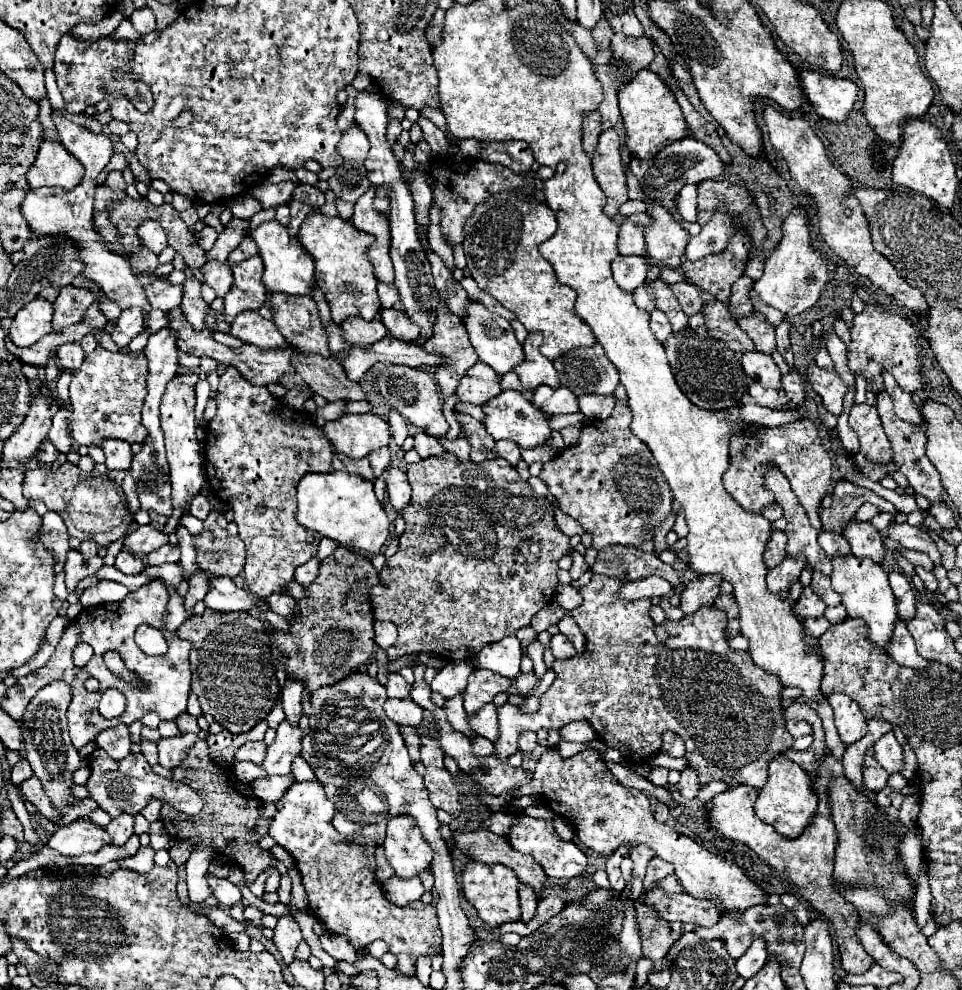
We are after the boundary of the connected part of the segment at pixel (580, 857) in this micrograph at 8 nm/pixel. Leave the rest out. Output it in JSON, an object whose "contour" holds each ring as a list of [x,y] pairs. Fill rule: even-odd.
{"contour":[[[522,816],[520,822],[512,828],[510,836],[508,836],[510,844],[520,850],[520,852],[528,852],[530,856],[536,858],[536,862],[546,868],[546,874],[548,876],[556,876],[556,878],[574,878],[574,876],[580,876],[582,870],[586,868],[586,854],[574,844],[574,842],[566,842],[562,840],[554,826],[552,826],[552,820],[538,820],[538,818],[530,818],[530,816]]]}

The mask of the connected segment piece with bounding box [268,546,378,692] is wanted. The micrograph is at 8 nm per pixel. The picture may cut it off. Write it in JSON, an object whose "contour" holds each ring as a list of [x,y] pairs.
{"contour":[[[338,546],[332,556],[320,562],[320,574],[316,582],[308,586],[308,598],[298,602],[300,620],[290,620],[290,634],[274,630],[272,640],[268,640],[268,646],[276,650],[276,660],[280,654],[286,654],[288,676],[300,678],[304,686],[314,692],[320,686],[330,686],[332,682],[346,678],[356,666],[368,662],[374,650],[374,616],[368,594],[376,582],[378,572],[370,558],[344,546]]]}

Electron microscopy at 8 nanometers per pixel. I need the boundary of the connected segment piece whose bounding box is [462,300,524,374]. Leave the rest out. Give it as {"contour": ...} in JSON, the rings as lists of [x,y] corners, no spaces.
{"contour":[[[468,302],[466,306],[466,314],[462,316],[462,324],[466,326],[466,332],[468,332],[468,338],[478,354],[478,358],[492,366],[496,374],[506,374],[510,372],[516,364],[520,364],[524,360],[524,350],[522,350],[522,344],[516,342],[516,336],[510,328],[510,322],[504,320],[502,316],[486,310],[480,302]]]}

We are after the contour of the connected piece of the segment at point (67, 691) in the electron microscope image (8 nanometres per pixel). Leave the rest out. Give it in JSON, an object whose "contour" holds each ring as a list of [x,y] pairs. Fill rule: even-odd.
{"contour":[[[64,680],[50,682],[42,690],[38,690],[38,694],[32,698],[22,722],[24,756],[30,762],[34,776],[42,782],[42,788],[50,798],[50,804],[60,812],[60,816],[66,816],[68,808],[78,802],[78,798],[70,790],[70,786],[74,784],[72,776],[80,768],[80,758],[70,742],[68,724],[66,724],[66,708],[70,700],[72,700],[70,684],[66,684]]]}

